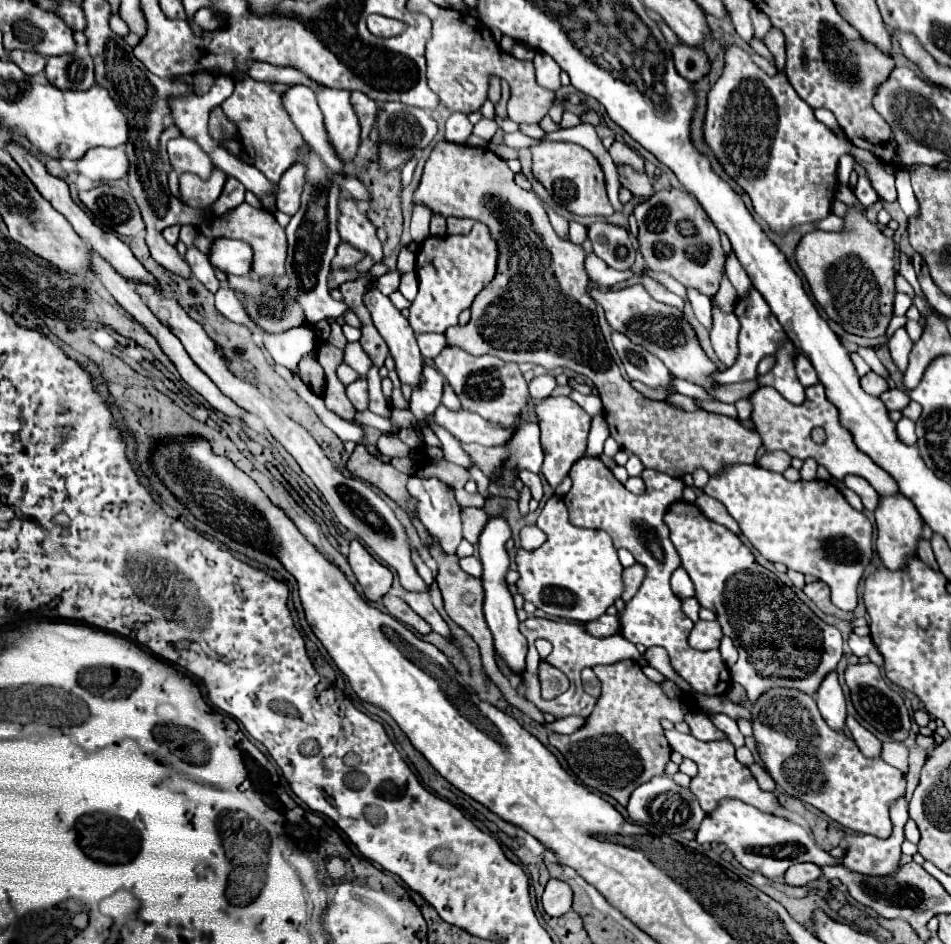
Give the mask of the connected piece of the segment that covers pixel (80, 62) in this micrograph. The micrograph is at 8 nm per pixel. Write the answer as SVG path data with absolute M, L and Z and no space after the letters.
M86 46L78 48L74 54L48 58L44 74L60 90L88 90L96 84L94 62Z

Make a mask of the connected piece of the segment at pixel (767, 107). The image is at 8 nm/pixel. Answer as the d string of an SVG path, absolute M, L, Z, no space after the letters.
M726 46L724 72L708 92L708 110L704 122L704 138L712 148L724 170L746 190L752 198L754 210L764 218L774 232L784 232L790 226L816 222L830 214L830 202L834 198L838 158L845 154L868 163L881 163L872 152L850 144L847 138L838 138L822 122L816 120L814 110L796 94L788 76L778 72L768 76L760 70L738 46Z

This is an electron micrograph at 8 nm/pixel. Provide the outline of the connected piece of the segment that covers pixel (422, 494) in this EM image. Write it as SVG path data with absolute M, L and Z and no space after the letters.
M416 474L410 476L406 490L412 498L418 500L418 506L416 506L418 518L426 526L426 530L440 542L440 546L446 554L456 554L456 548L462 540L462 522L460 522L460 506L454 498L454 490L434 476L432 478L420 478Z

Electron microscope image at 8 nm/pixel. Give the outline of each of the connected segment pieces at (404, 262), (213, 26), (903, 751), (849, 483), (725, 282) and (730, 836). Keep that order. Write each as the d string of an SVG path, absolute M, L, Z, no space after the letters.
M402 248L400 256L398 256L398 270L400 272L410 272L414 268L416 268L416 256L408 248Z
M202 8L202 10L198 10L196 12L196 24L200 24L204 30L220 30L222 26L220 26L220 22L218 22L218 18L216 18L216 14L210 10L210 8Z
M884 742L882 760L896 766L902 774L908 772L908 748L902 742Z
M844 476L844 484L846 484L846 488L854 490L860 496L860 500L862 500L866 510L870 510L870 512L876 510L878 494L876 494L876 490L864 478L860 478L860 476Z
M722 274L720 290L718 290L718 292L716 292L716 296L712 298L712 304L714 304L714 306L718 306L722 312L734 312L736 300L738 300L736 290L732 288L732 284L730 284L728 276L726 276L726 274Z
M732 798L722 800L712 814L706 814L706 818L700 824L696 840L700 844L714 840L718 844L724 844L744 868L762 872L766 878L782 876L796 862L814 862L818 866L834 862L834 858L828 852L816 846L812 832L806 826L800 826L792 820L768 812L760 812L754 806Z

